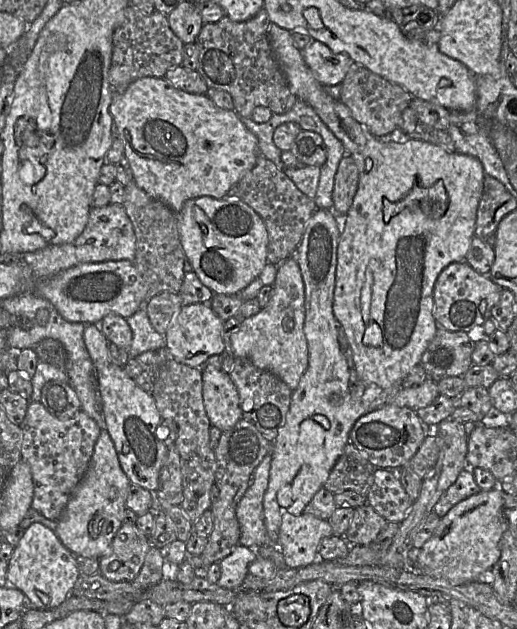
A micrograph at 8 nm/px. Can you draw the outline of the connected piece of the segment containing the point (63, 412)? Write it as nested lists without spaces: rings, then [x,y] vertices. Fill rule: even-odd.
[[[64,381],[46,382],[41,390],[40,402],[51,415],[61,420],[73,417],[81,409],[76,391]]]

